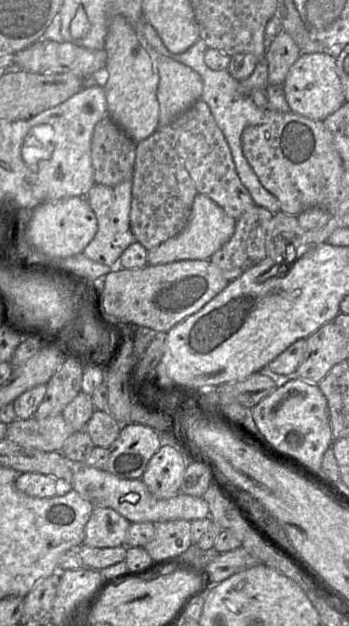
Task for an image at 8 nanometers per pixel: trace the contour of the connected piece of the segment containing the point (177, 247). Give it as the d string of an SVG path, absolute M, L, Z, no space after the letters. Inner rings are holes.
M197 193L184 229L148 251L148 265L161 265L180 260L206 260L219 250L234 234L236 219L229 216L208 196Z

